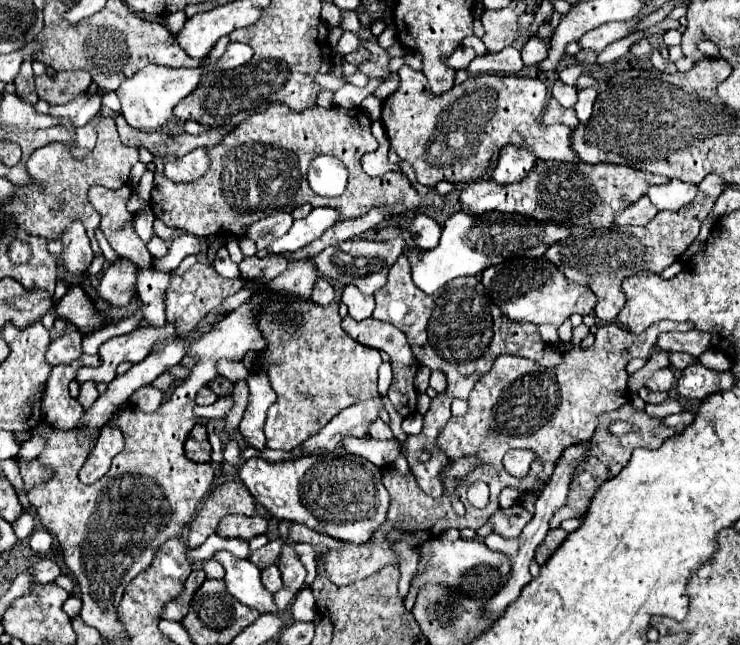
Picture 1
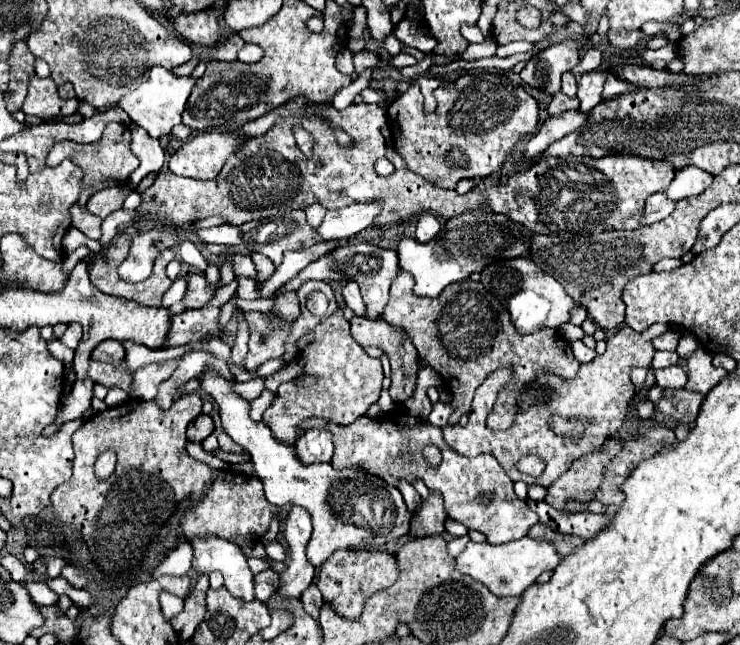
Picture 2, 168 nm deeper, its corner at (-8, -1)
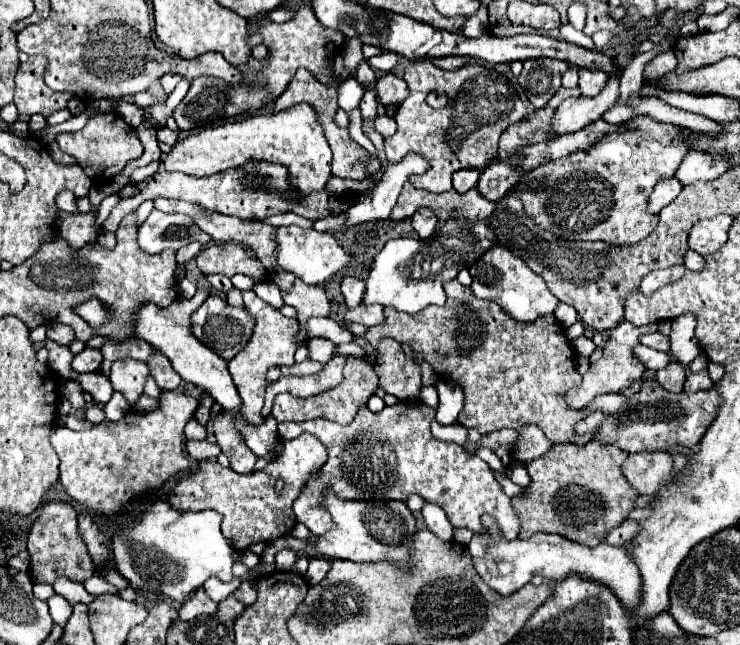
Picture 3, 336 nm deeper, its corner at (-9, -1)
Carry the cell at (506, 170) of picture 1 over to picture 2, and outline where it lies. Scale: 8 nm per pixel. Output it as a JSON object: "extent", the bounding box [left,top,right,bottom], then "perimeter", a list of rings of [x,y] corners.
{"extent":[523,111,589,159],"perimeter":[[[567,111],[567,113],[547,117],[547,121],[539,127],[539,131],[525,143],[523,155],[527,159],[539,157],[539,153],[543,153],[543,149],[547,149],[553,141],[579,129],[587,121],[587,117],[589,113],[583,113],[583,111]]]}

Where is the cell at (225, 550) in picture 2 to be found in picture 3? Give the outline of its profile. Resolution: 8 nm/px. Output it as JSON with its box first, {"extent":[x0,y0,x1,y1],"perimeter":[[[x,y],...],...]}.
{"extent":[112,501,236,601],"perimeter":[[[158,501],[138,523],[116,531],[112,545],[116,569],[134,589],[168,595],[174,601],[184,601],[208,577],[218,577],[228,583],[234,579],[232,567],[236,557],[220,531],[220,521],[222,517],[216,511],[180,513],[172,505]]]}

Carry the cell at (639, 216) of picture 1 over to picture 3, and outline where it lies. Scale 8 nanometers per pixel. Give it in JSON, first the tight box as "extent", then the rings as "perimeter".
{"extent":[648,177,682,215],"perimeter":[[[676,177],[660,181],[660,183],[654,187],[652,195],[650,195],[650,201],[648,201],[648,213],[658,215],[666,205],[670,205],[670,203],[680,195],[680,191],[682,191],[682,185],[678,183]]]}

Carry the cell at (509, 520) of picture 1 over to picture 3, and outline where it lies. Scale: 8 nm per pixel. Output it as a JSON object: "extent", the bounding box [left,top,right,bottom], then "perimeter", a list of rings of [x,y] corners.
{"extent":[278,401,520,541],"perimeter":[[[400,401],[394,407],[384,407],[380,413],[372,413],[366,405],[358,411],[356,419],[350,425],[338,425],[328,419],[310,419],[302,423],[278,423],[278,435],[282,441],[296,439],[303,433],[316,435],[328,449],[328,461],[318,471],[318,475],[308,479],[308,485],[302,489],[300,497],[294,501],[294,513],[296,521],[304,525],[315,535],[322,535],[322,532],[332,529],[332,519],[322,507],[322,495],[326,487],[332,487],[338,497],[344,499],[400,499],[406,501],[410,493],[418,493],[426,501],[432,501],[440,505],[448,521],[454,527],[466,527],[474,533],[484,533],[482,517],[490,515],[498,523],[500,535],[508,541],[514,541],[520,533],[520,517],[512,507],[512,499],[504,493],[502,485],[494,477],[494,471],[486,461],[482,461],[476,455],[468,455],[460,445],[440,441],[430,433],[430,421],[434,417],[434,409],[426,403],[418,401]]]}

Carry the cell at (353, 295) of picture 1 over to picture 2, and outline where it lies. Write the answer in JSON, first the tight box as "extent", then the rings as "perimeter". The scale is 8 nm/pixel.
{"extent":[343,281,363,315],"perimeter":[[[349,281],[349,283],[343,287],[343,299],[345,299],[345,305],[347,305],[349,309],[353,309],[355,315],[363,315],[363,297],[361,297],[361,293],[359,293],[359,285],[355,285],[355,283]]]}

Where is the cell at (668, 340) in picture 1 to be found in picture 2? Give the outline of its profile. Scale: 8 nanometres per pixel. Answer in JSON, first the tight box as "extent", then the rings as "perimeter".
{"extent":[651,331,679,351],"perimeter":[[[667,331],[667,333],[657,335],[657,337],[651,339],[653,347],[655,349],[663,349],[663,351],[675,351],[677,341],[679,341],[679,333],[677,331]]]}

